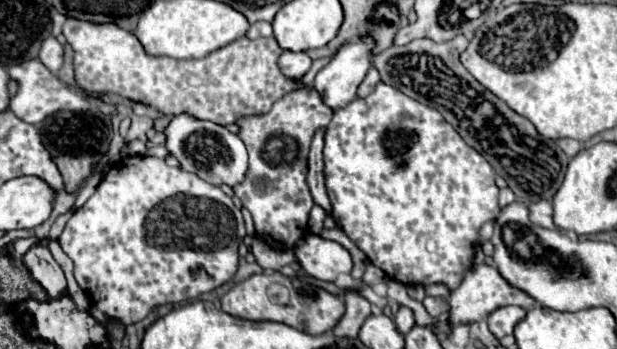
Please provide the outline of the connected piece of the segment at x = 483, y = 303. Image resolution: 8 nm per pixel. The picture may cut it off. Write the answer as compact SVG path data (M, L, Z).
M474 265L462 279L462 283L450 293L448 297L448 305L450 305L450 317L448 323L450 327L458 325L458 323L474 323L480 321L482 317L488 317L492 311L506 307L506 305L518 305L522 309L530 309L534 307L534 299L530 299L524 291L518 291L514 287L510 287L510 283L506 283L506 279L502 279L502 275L498 275L496 267L488 267L488 265Z

